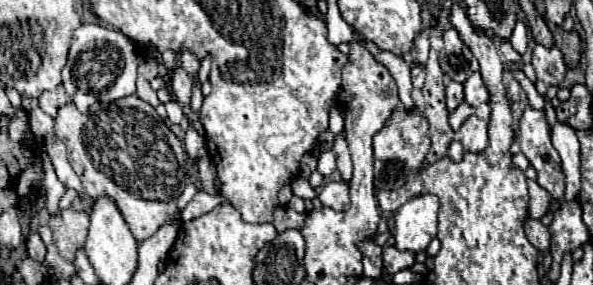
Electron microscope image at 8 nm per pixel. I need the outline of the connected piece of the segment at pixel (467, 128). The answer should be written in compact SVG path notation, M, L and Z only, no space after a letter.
M470 115L464 123L462 123L462 145L464 151L484 151L488 145L488 135L486 135L486 127L488 123L476 115Z

